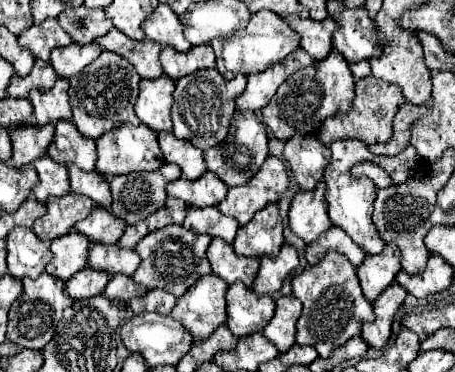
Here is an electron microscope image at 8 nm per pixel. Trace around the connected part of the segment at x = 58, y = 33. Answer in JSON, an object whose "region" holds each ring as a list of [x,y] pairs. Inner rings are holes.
{"region":[[[45,20],[43,24],[33,24],[27,32],[19,36],[19,46],[29,48],[35,58],[49,62],[49,54],[57,46],[69,46],[71,36],[57,24],[57,20]]]}

